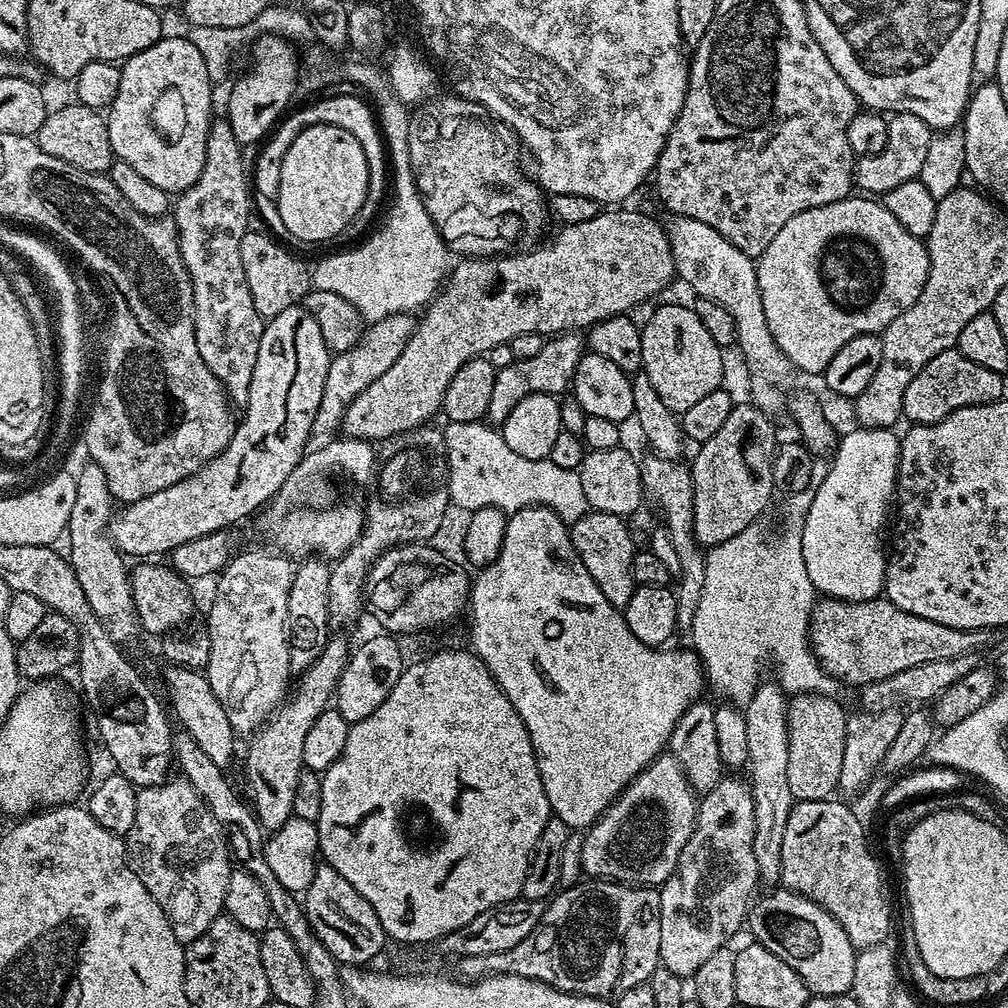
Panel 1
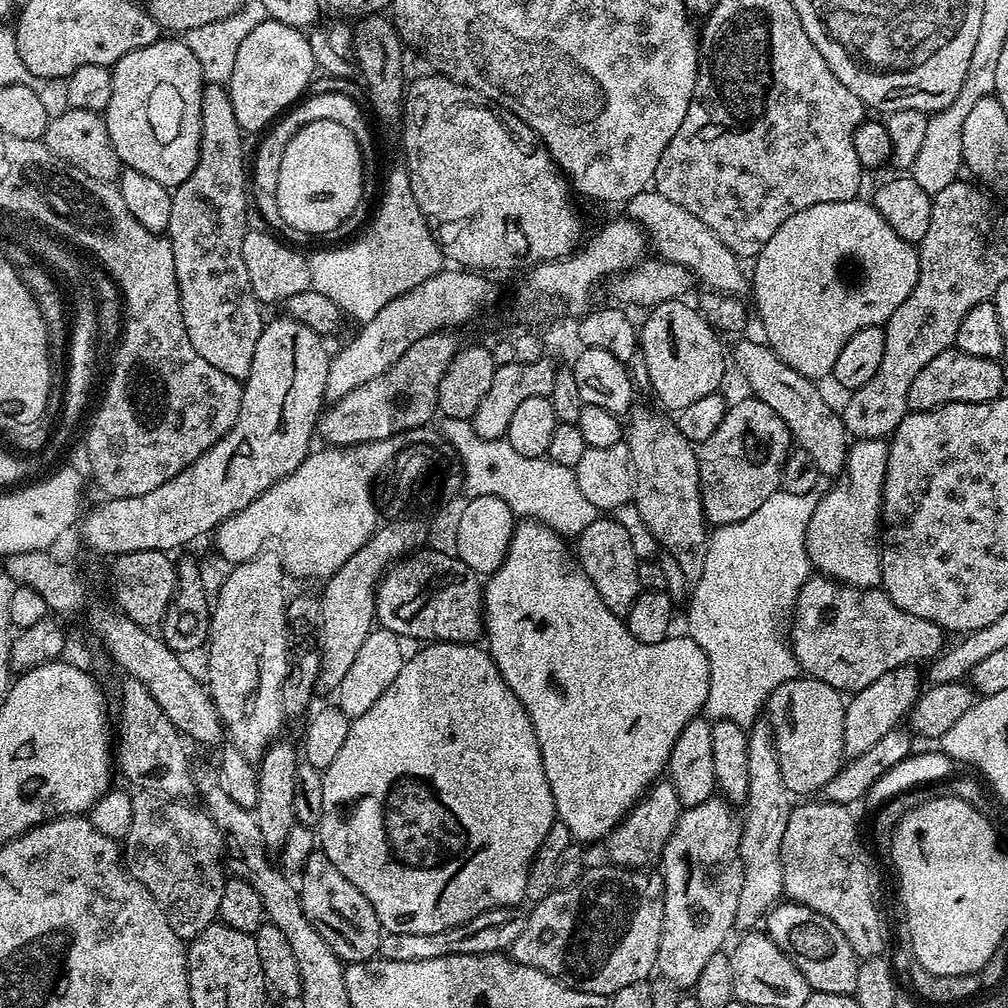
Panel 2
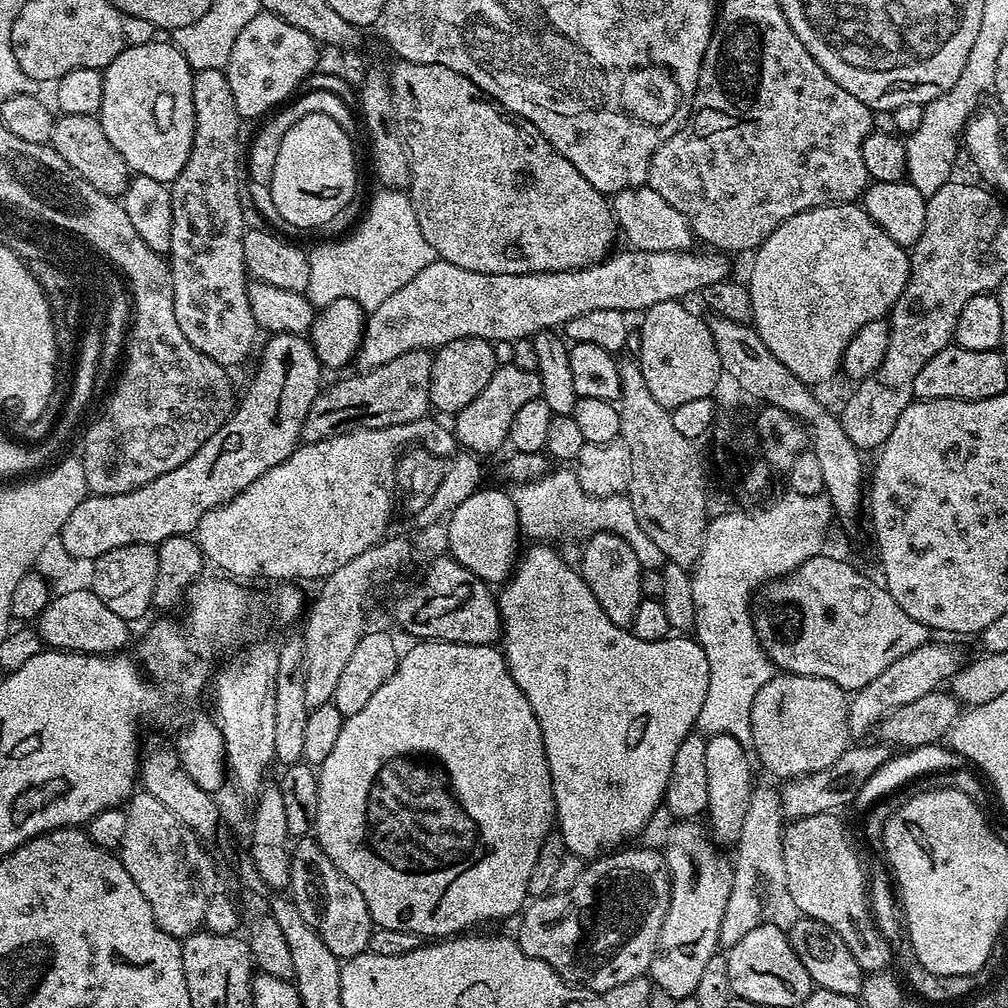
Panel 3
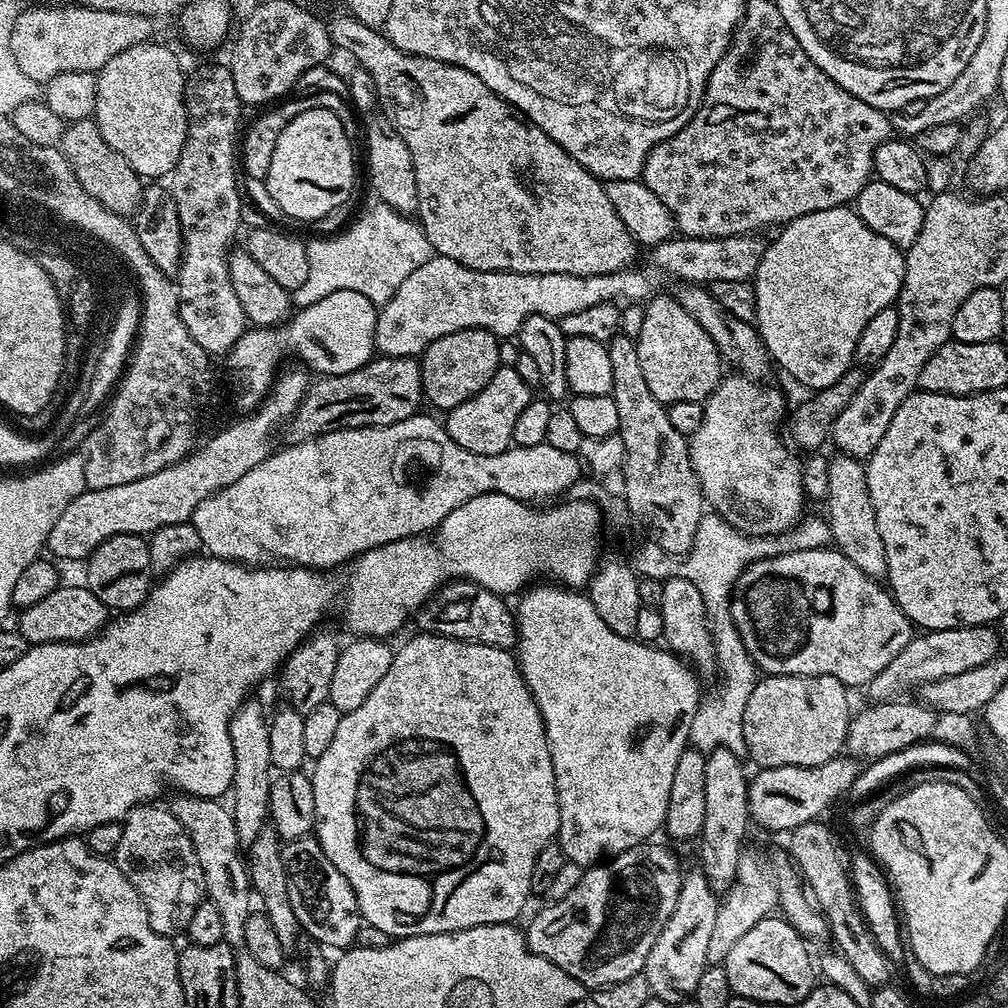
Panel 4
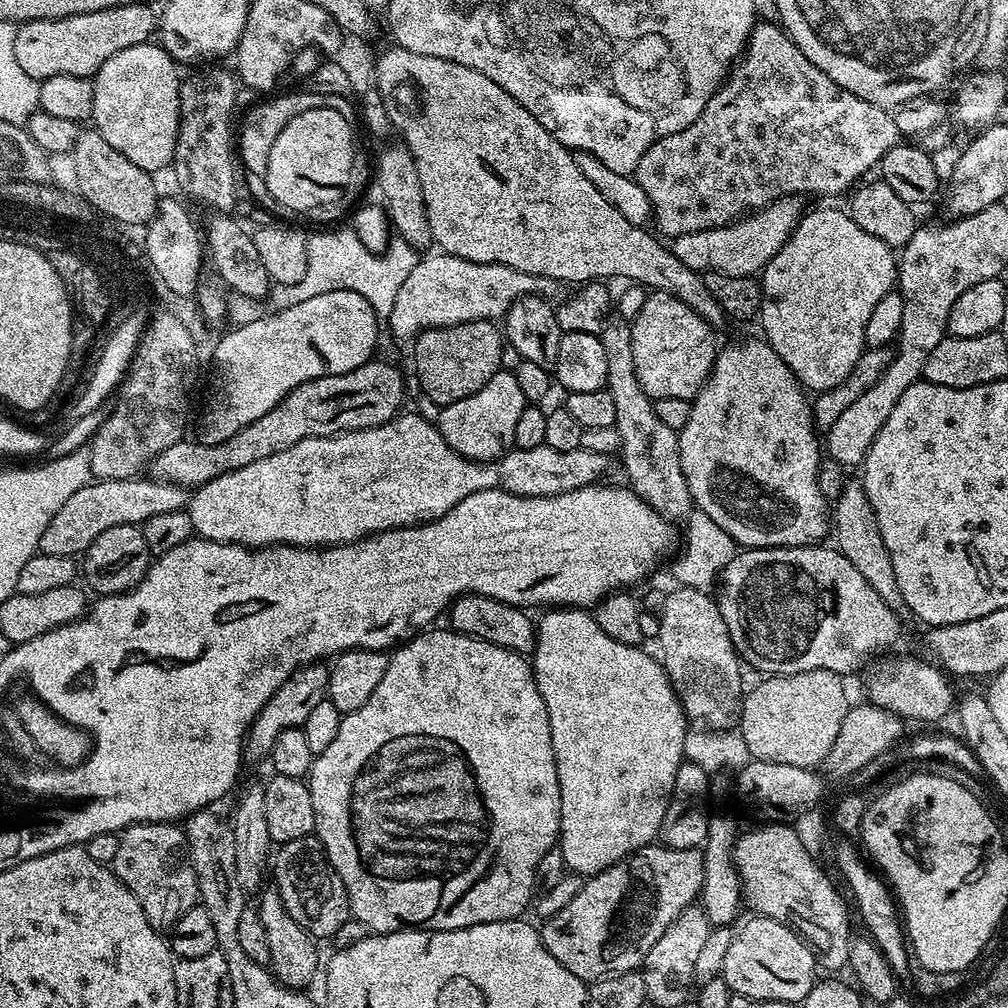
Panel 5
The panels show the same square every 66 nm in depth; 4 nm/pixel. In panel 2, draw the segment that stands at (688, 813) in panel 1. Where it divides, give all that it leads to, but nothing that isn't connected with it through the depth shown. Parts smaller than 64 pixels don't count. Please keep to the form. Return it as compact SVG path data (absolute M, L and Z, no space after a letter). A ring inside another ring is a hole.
M657 782L637 800L631 812L608 833L607 859L619 868L647 869L661 859L666 842L680 818L682 805L671 783ZM654 863L655 864L652 864Z

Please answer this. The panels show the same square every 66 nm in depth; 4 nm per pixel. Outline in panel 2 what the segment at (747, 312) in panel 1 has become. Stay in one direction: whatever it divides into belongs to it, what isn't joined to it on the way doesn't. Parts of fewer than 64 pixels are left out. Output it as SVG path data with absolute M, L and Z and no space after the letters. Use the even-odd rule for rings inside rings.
M645 190L634 194L626 202L627 219L632 220L644 231L648 238L651 251L659 259L669 260L680 266L686 266L686 270L692 272L697 281L704 283L705 289L713 292L725 292L728 296L743 297L749 291L750 280L743 268L741 257L736 256L728 249L702 222L702 218L694 218L690 210L682 210L670 198L662 198L662 194L655 190Z

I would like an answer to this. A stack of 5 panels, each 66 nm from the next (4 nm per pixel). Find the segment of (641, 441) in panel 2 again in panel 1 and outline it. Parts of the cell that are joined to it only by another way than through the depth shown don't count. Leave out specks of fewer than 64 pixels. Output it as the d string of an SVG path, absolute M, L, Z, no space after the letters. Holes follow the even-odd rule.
M657 454L643 457L640 477L645 497L660 511L663 527L667 528L674 550L678 553L680 572L675 585L676 605L678 606L677 629L684 634L691 633L694 622L694 610L702 599L702 586L706 586L706 566L704 565L705 549L696 543L692 533L694 518L694 490L692 489L692 470L687 463L677 462ZM680 581L680 585L679 584Z

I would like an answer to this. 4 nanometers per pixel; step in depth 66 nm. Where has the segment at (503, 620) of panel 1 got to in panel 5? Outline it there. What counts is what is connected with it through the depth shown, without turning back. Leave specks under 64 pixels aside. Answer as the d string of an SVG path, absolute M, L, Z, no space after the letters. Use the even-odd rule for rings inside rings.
M553 607L539 617L536 625L536 651L531 653L530 663L536 674L536 685L546 702L546 710L550 714L550 730L552 745L556 751L558 766L558 786L562 798L562 814L560 815L560 839L558 847L562 850L562 858L566 858L566 866L573 873L587 878L596 876L602 870L621 863L632 853L653 843L660 835L662 818L666 814L666 806L672 798L674 778L678 774L678 766L685 759L684 738L690 731L690 720L684 713L677 689L668 676L664 665L655 655L651 656L640 646L626 646L622 642L614 642L602 626L598 626L595 615L582 608Z

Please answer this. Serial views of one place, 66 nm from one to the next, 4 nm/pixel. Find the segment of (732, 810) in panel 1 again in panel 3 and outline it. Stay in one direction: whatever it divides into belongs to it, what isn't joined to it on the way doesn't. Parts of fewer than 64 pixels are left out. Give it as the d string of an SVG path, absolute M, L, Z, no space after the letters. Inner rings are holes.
M690 819L673 825L668 832L668 841L662 845L664 863L668 865L672 879L670 906L648 972L655 987L666 990L666 994L678 1001L696 995L706 962L717 955L722 914L726 912L726 898L730 898L732 865L729 857L720 853L723 851L714 843L703 823Z

